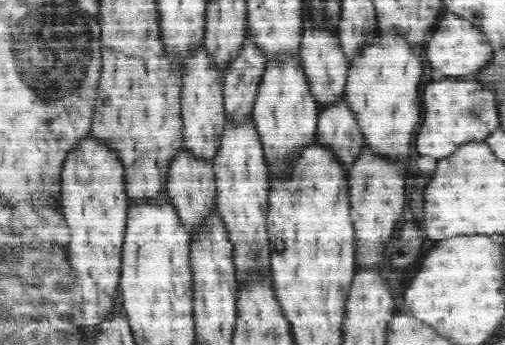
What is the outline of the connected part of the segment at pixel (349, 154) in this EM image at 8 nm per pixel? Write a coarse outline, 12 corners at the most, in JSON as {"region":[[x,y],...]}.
{"region":[[346,95],[320,110],[319,145],[345,171],[362,151],[363,134]]}

